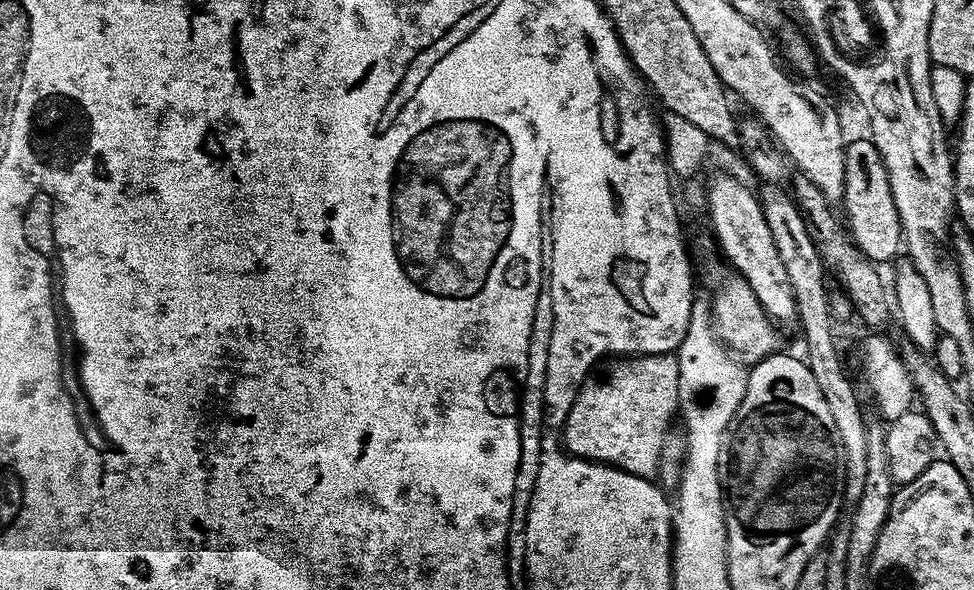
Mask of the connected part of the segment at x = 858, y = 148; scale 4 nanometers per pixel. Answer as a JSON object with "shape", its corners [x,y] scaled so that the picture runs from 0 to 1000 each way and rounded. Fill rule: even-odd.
{"shape":[[[894,236],[879,237],[867,253],[867,351],[866,371],[869,393],[888,439],[910,446],[921,439],[920,425],[926,420],[924,364],[918,349],[918,329],[914,322],[914,302],[910,281],[896,247]]]}

